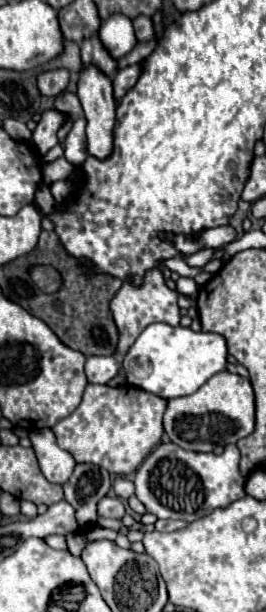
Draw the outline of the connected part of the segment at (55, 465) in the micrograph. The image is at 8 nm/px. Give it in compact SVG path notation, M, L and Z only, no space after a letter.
M51 429L33 431L29 435L29 439L31 439L33 451L37 455L37 461L39 461L39 467L41 467L41 473L45 475L45 479L51 483L63 485L75 469L73 455L57 445Z

